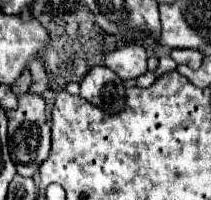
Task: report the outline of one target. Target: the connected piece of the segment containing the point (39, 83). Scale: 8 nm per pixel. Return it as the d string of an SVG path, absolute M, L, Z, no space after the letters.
M40 60L30 62L30 74L32 74L32 86L28 92L30 94L42 94L48 88L48 76L46 76L46 70L44 70Z

